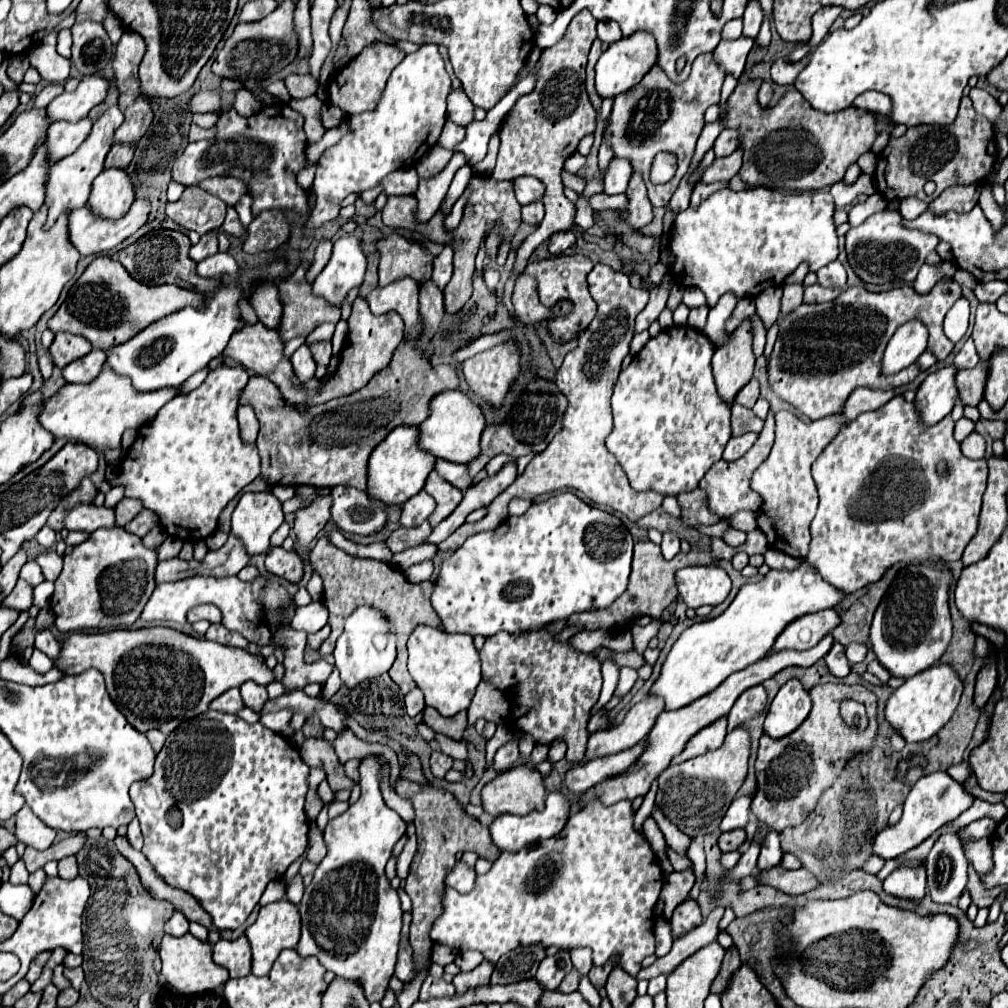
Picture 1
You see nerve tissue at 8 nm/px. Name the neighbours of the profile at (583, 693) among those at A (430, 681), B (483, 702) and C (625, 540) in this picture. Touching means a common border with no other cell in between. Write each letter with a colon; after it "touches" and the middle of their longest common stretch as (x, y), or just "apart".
A: touches (481, 664)
B: touches (504, 693)
C: touches (516, 632)

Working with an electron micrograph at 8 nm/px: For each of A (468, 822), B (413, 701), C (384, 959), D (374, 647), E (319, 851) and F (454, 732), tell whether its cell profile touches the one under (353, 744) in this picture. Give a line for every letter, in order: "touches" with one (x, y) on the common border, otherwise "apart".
A: touches (396, 781)
B: apart
C: touches (369, 755)
D: apart
E: apart
F: apart

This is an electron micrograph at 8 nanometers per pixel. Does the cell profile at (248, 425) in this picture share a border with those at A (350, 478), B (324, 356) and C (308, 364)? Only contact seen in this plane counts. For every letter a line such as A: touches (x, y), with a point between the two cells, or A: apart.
A: touches (254, 413)
B: apart
C: apart

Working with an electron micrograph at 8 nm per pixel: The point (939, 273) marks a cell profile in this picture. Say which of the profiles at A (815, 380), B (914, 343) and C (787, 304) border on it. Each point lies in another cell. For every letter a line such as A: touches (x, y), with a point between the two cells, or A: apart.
A: touches (926, 292)
B: apart
C: apart

